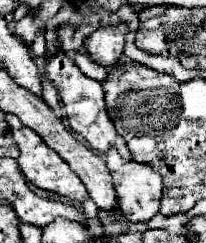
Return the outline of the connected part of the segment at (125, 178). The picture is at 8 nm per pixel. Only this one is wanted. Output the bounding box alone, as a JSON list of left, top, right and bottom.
[105,149,161,223]

